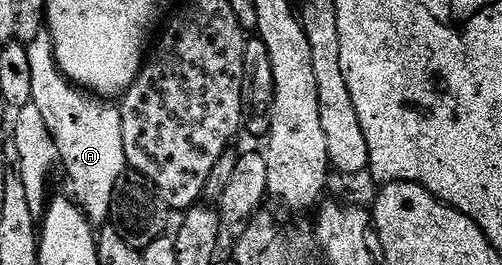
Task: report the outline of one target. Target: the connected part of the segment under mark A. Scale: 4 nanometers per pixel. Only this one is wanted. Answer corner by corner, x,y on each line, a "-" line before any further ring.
42,28
27,47
32,103
41,110
50,129
62,170
65,170
72,184
71,195
92,225
105,225
112,213
114,188
128,170
125,142
122,140
123,111
117,105
81,90
64,77
56,63
52,36
47,29

